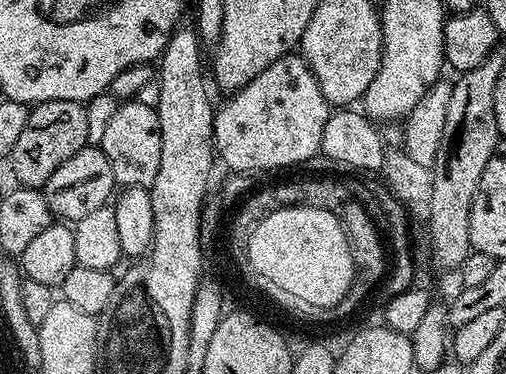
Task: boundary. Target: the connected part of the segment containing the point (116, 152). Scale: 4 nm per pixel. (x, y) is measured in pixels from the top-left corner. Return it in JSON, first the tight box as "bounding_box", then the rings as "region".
{"bounding_box":[102,99,161,188],"region":[[[138,99],[126,100],[118,104],[105,125],[102,138],[102,151],[109,158],[113,168],[116,186],[150,188],[156,180],[158,166],[161,161],[161,133],[158,110],[145,105]]]}

